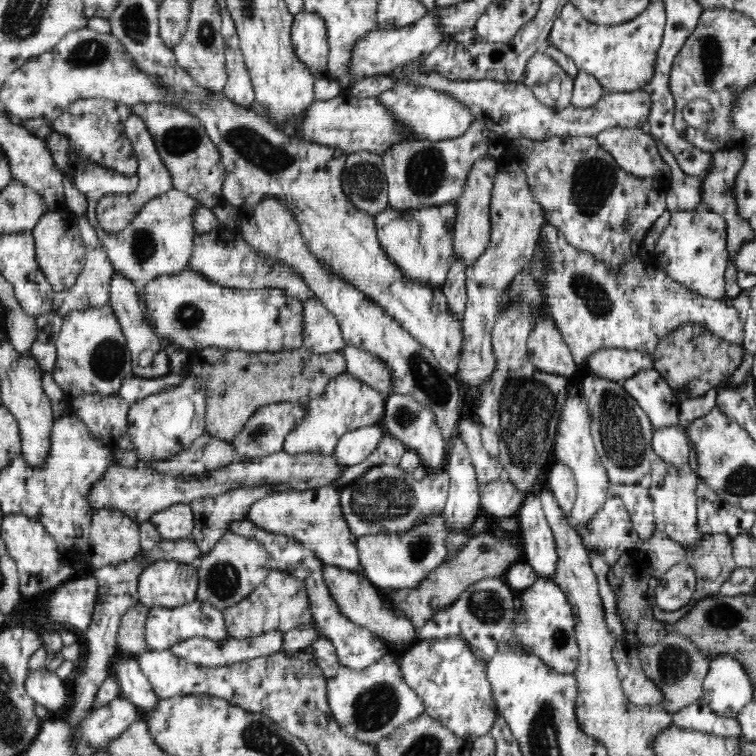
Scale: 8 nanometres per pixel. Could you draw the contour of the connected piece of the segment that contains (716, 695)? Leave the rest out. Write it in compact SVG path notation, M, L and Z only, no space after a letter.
M721 655L710 659L702 697L715 714L736 718L742 707L753 701L754 691L746 671L735 658Z

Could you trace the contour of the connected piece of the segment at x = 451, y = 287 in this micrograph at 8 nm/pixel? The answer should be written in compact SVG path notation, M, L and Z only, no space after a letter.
M454 258L450 266L449 276L443 288L444 297L448 301L448 311L454 319L462 321L466 311L467 290L466 290L466 264L463 260Z

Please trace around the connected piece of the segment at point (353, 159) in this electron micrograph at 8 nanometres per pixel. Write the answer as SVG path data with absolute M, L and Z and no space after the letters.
M374 151L347 154L341 176L343 194L370 215L385 211L389 203L383 155Z

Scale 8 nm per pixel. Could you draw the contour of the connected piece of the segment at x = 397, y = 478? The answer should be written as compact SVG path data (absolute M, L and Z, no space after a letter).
M447 462L446 467L440 468L434 474L428 471L421 480L414 479L412 474L404 472L399 466L380 465L373 466L356 480L342 486L339 492L339 506L341 506L343 520L345 520L347 528L356 537L378 532L402 532L407 531L414 524L418 524L422 515L424 515L425 519L428 515L442 513L448 493L449 476L447 473Z

